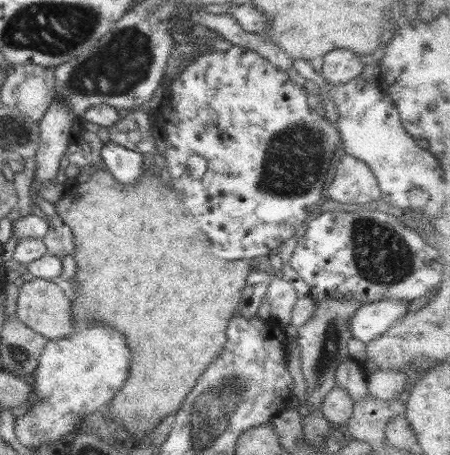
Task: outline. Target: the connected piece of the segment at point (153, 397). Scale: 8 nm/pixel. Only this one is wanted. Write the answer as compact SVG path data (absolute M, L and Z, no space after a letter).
M145 155L143 160L143 177L139 183L133 183L133 185L125 185L125 183L118 182L106 169L99 169L91 175L91 179L85 183L71 181L65 185L65 193L59 201L53 203L59 214L59 218L72 229L75 239L75 252L73 257L77 264L77 287L73 287L73 292L70 294L70 298L73 301L73 309L71 315L73 315L73 324L81 323L83 327L91 327L93 323L105 323L107 327L119 331L131 351L131 369L129 369L129 375L127 375L127 381L123 385L123 389L113 397L113 403L110 403L109 417L114 418L114 421L123 425L125 429L133 436L147 435L153 432L153 429L159 425L164 418L172 418L177 409L183 405L185 397L189 395L190 391L193 391L197 379L201 377L201 373L213 364L213 361L218 359L218 356L222 353L223 345L227 343L227 325L231 321L231 317L237 312L237 304L241 297L241 289L245 287L245 282L249 273L253 270L250 262L243 259L235 259L235 261L227 261L217 257L219 253L222 253L222 248L217 247L215 243L201 231L199 222L191 213L183 206L183 203L179 201L179 195L173 188L167 187L162 183L160 177L157 177L152 170L153 157L151 155Z

